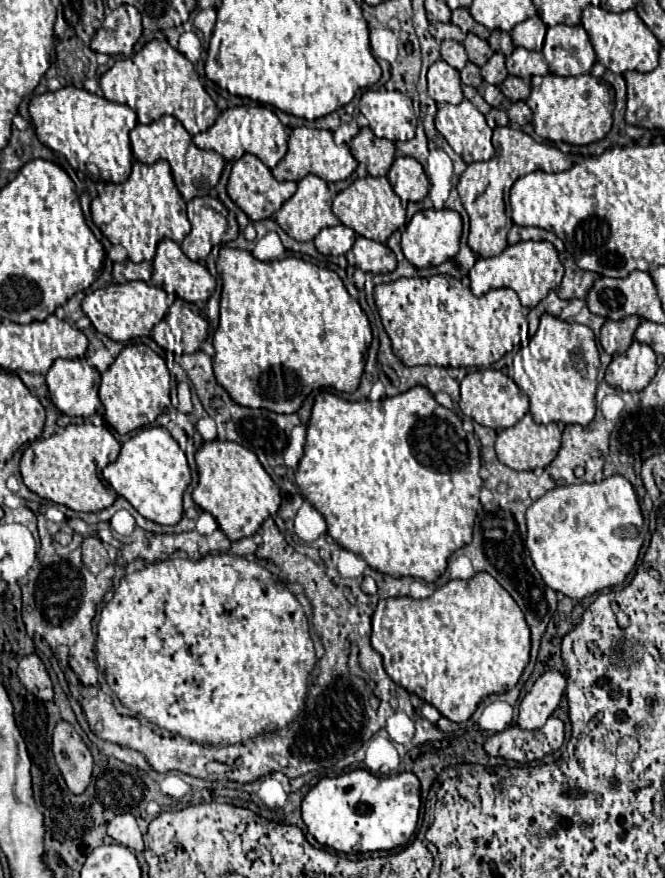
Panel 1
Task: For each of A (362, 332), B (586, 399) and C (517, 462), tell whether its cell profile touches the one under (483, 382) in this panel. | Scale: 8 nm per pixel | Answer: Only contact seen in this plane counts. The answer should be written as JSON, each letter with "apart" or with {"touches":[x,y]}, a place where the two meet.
{"A":"apart","B":{"touches":[522,390]},"C":{"touches":[514,423]}}

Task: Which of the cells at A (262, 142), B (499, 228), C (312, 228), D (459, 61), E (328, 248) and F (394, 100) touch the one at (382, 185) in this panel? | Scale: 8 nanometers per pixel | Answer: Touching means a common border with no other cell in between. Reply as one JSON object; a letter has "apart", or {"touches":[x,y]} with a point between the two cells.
{"A":"apart","B":"apart","C":{"touches":[332,210]},"D":"apart","E":{"touches":[348,226]},"F":"apart"}

